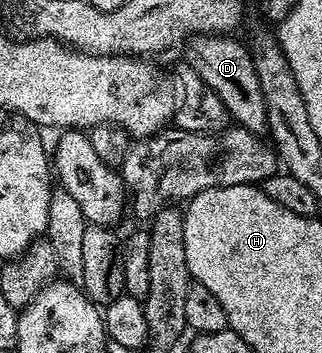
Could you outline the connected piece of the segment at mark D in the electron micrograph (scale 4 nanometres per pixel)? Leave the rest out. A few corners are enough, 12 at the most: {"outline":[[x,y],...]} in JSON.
{"outline":[[197,34],[187,58],[248,131],[268,126],[251,50]]}

